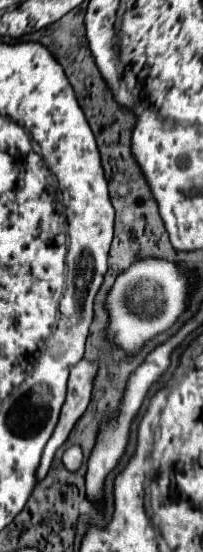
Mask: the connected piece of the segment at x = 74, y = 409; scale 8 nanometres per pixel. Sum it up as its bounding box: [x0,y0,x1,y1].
[35,362,97,482]

